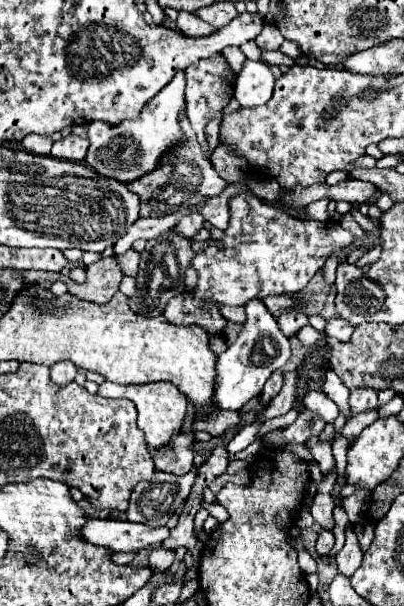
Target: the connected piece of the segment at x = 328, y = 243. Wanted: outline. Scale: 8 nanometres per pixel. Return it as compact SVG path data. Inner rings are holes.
M240 191L240 195L234 195L228 203L230 207L230 225L224 231L224 237L218 239L214 245L202 249L190 265L198 271L198 285L194 291L196 305L200 301L208 301L208 305L244 305L246 301L258 297L264 299L268 295L292 295L302 291L308 281L316 275L316 271L322 269L324 261L336 253L338 249L354 243L354 235L340 227L340 221L326 219L326 221L314 221L314 219L300 219L290 215L288 211L274 207L270 203L264 203L258 199L252 191Z

